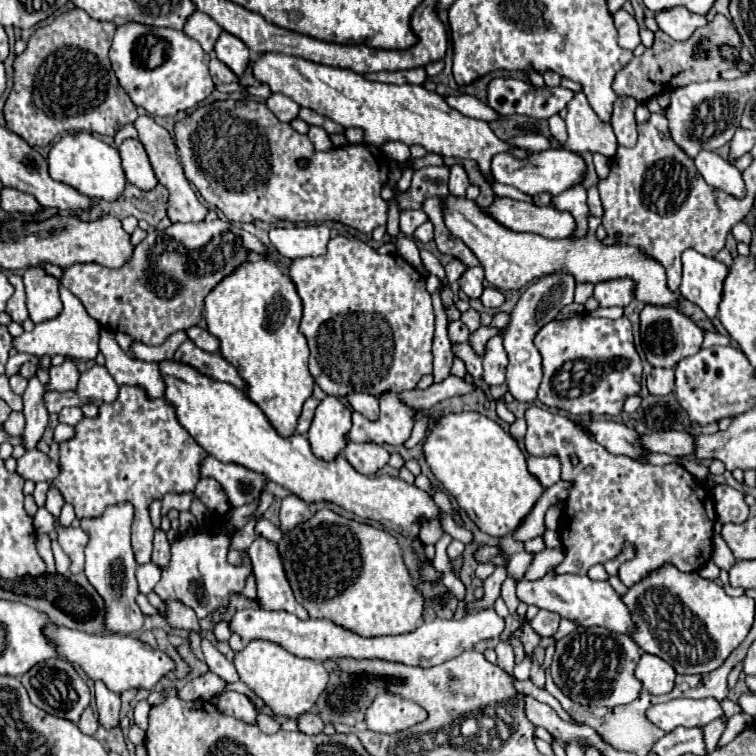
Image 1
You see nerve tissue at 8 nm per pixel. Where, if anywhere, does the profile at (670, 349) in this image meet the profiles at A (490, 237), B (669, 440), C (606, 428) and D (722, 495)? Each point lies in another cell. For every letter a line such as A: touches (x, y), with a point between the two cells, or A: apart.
A: touches (678, 310)
B: apart
C: apart
D: apart

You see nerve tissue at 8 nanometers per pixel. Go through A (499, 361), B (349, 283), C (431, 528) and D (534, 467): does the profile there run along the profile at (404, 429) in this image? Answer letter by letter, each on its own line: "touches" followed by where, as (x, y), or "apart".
A: apart
B: touches (387, 391)
C: apart
D: apart

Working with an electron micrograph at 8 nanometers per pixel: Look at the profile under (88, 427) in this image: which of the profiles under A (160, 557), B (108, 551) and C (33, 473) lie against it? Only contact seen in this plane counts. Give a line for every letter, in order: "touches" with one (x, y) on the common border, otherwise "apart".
A: touches (153, 545)
B: touches (130, 527)
C: touches (58, 472)

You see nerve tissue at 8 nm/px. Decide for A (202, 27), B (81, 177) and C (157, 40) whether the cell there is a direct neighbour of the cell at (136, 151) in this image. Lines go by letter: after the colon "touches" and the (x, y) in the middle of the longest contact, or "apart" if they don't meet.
A: apart
B: touches (121, 164)
C: apart

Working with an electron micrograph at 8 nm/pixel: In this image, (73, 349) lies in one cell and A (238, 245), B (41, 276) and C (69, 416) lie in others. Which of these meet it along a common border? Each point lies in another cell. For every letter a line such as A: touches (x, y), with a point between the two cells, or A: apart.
A: touches (82, 304)
B: touches (59, 312)
C: apart

